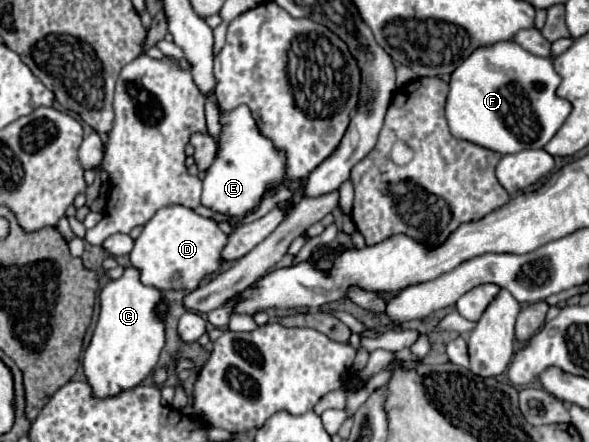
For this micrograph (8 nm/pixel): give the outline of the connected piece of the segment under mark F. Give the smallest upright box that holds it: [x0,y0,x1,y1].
[445,41,571,155]

